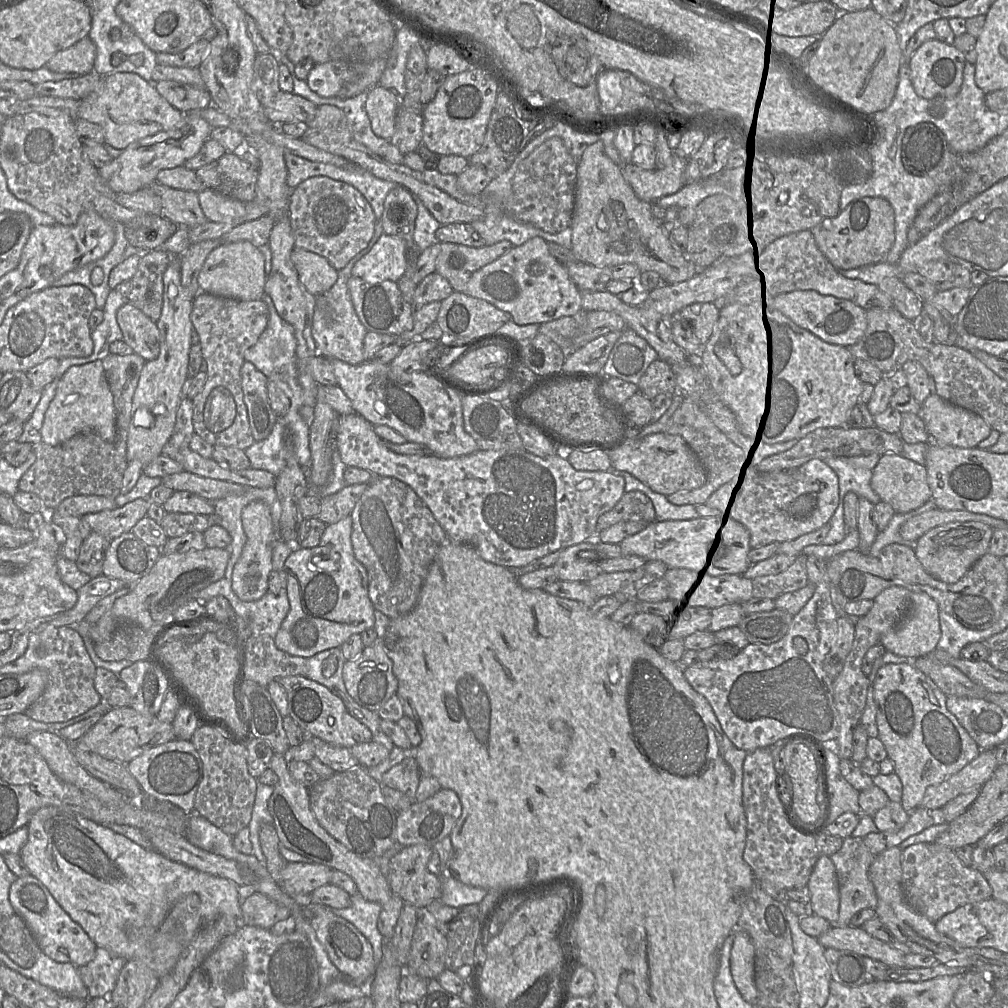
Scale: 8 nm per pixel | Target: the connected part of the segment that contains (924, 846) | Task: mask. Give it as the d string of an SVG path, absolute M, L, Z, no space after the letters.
M929 842L911 845L902 850L901 865L906 901L933 923L960 906L992 898L992 888L983 873L965 866L951 848Z

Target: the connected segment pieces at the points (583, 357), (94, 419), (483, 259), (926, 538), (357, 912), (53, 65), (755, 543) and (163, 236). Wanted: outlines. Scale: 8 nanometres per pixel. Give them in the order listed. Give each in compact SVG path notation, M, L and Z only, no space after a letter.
M615 331L599 336L583 347L568 354L562 369L566 371L582 370L605 377L602 373L603 367L621 332Z
M102 360L72 366L64 373L45 414L42 442L56 446L82 432L94 432L108 442L116 437L116 411Z
M503 240L480 248L455 243L441 243L436 272L448 280L453 291L464 292L473 273L508 253L514 245Z
M951 522L936 526L922 535L914 544L914 553L924 569L945 583L956 583L986 553L993 528L983 522Z
M360 893L351 896L351 904L346 908L332 909L334 914L353 924L369 941L373 949L375 965L383 955L383 936L377 929L377 921L382 906L365 900Z
M93 41L53 57L47 68L54 73L66 75L65 79L86 76L95 71L98 49Z
M815 458L799 467L790 468L790 469L769 471L769 472L763 472L759 470L757 467L752 467L751 469L749 469L747 471L747 474L743 478L743 480L736 486L732 504L734 503L734 505L738 507L738 513L734 513L731 515L741 516L748 521L748 525L751 533L751 541L750 541L751 549L753 549L753 548L758 548L774 542L783 543L786 541L793 541L799 538L800 536L811 533L821 528L822 526L830 523L832 516L838 507L839 501L840 501L839 480L836 472L834 472L834 470L831 467L829 467L824 460Z
M144 214L124 222L129 245L142 249L162 248L177 228L177 224L157 214Z

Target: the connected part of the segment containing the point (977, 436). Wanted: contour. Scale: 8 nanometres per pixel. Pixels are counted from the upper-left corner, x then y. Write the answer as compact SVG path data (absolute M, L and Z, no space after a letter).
M931 394L922 403L919 416L925 423L930 440L939 445L973 448L989 437L992 428L982 416L945 401L938 394Z

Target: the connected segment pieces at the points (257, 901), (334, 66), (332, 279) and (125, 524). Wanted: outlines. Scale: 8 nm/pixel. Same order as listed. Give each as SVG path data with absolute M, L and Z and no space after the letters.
M260 892L251 893L241 902L241 925L270 930L277 922L291 916L291 911Z
M342 60L315 64L306 82L316 94L323 98L337 97L342 86L356 77L356 68Z
M294 246L291 260L300 282L315 297L326 293L338 279L338 271L316 253Z
M138 498L122 507L86 514L82 519L96 531L110 540L123 533L131 532L135 524L147 516L149 498Z

